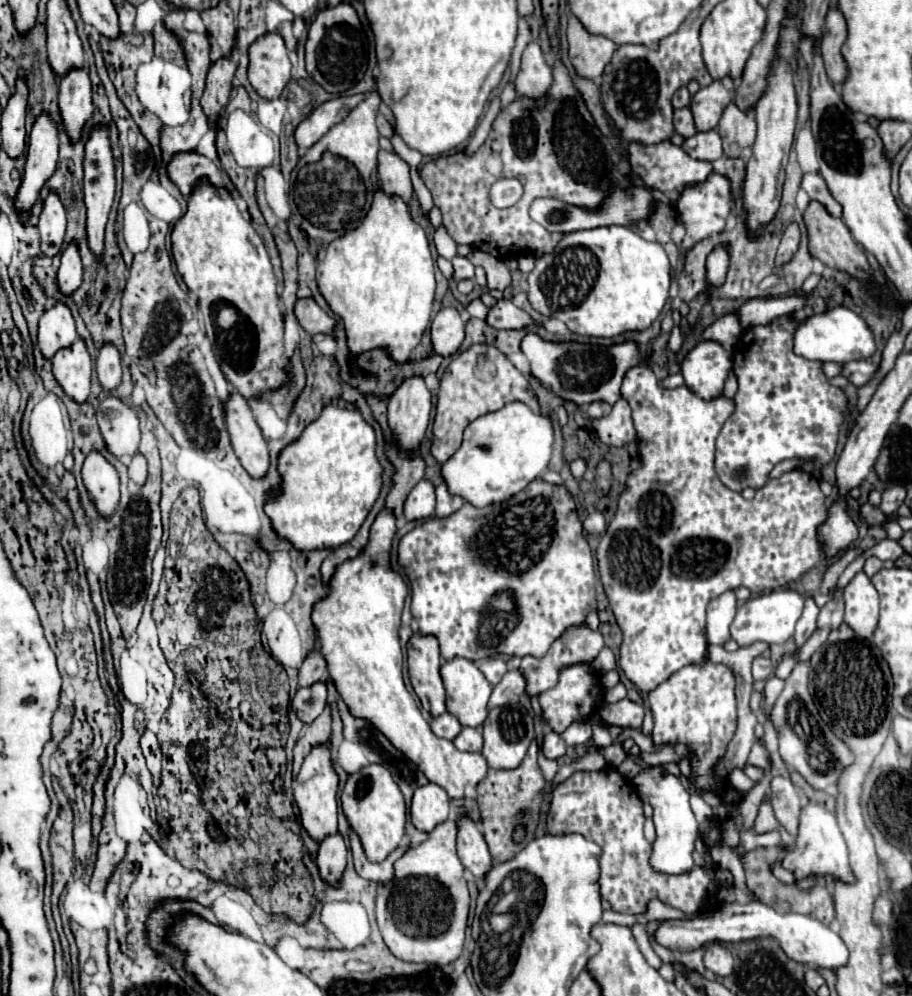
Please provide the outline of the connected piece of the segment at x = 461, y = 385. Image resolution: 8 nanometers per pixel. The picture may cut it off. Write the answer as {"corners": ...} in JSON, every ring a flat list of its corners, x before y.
{"corners":[[472,345,464,353,460,353,446,367,438,403,436,403,436,419,434,419,434,437,432,437,432,455,438,463,446,463,462,445,462,433,472,419,486,415,490,411,502,409,510,401,522,401,536,407,536,395,528,383,528,379,508,361,502,351,488,345]]}

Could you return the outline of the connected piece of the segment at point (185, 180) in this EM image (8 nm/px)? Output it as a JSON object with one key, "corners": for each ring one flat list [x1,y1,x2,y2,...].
{"corners":[[178,153,168,165,168,175,178,185,184,197,192,195,200,179,208,179,208,183,212,183,214,187,228,189,220,167,216,167,210,159,200,153]]}

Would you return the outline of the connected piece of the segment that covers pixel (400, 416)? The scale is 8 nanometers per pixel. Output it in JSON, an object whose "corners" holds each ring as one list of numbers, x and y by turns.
{"corners":[[412,375,388,399,388,423,406,449,420,447,432,411,432,397,422,375]]}

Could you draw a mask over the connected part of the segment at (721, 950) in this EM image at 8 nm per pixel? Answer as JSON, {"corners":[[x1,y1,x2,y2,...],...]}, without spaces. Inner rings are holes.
{"corners":[[712,943,706,947,706,955,704,955,704,965,708,971,712,971,718,977,726,977,732,973,732,953,720,945,720,943]]}

